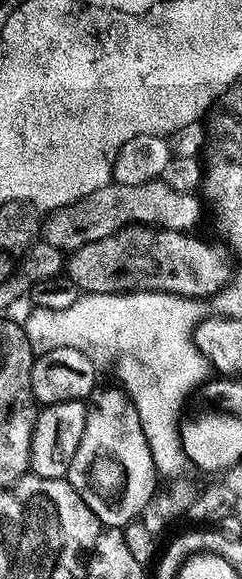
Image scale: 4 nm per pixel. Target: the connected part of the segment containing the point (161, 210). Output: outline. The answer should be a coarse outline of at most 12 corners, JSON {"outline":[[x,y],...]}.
{"outline":[[112,183],[50,210],[41,237],[74,251],[126,225],[183,235],[194,192]]}

